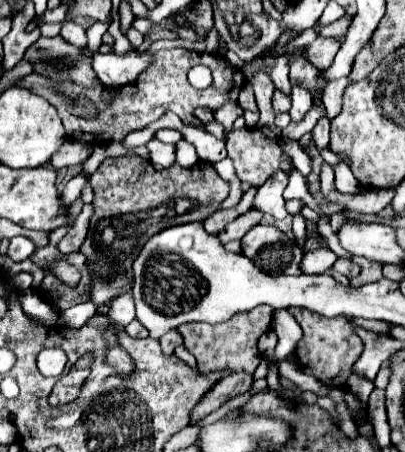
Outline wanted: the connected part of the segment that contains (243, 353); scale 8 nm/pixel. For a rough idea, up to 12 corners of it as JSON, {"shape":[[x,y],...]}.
{"shape":[[263,307],[177,331],[203,375],[255,373]]}

